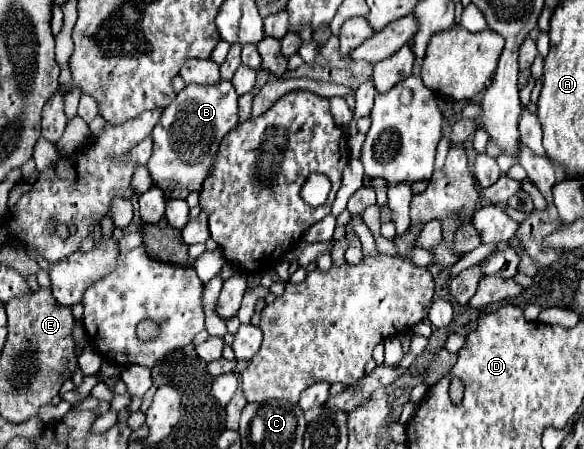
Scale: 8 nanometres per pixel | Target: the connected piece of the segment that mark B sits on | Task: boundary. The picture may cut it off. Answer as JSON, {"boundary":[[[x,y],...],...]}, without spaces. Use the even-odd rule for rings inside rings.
{"boundary":[[[230,82],[212,86],[188,84],[162,110],[162,116],[152,130],[154,148],[146,164],[154,184],[166,198],[186,198],[190,192],[200,192],[208,176],[222,138],[238,126],[238,94]]]}

